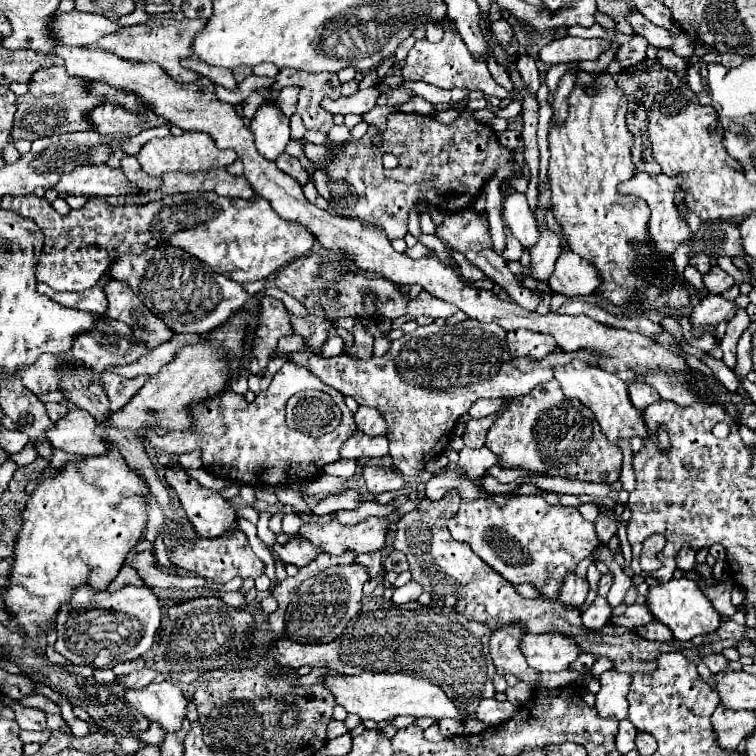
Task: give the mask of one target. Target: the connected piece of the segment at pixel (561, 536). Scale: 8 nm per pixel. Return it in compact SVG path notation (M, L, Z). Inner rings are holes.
M515 497L505 505L477 499L463 503L447 527L457 541L465 541L489 563L499 575L511 583L533 583L541 597L557 599L563 579L577 567L581 559L599 545L595 525L585 521L575 507L549 505L543 497Z

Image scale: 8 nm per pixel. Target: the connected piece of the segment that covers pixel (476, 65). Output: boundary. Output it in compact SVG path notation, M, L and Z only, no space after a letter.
M449 21L445 25L445 35L439 43L431 43L427 39L421 39L413 45L413 49L409 51L405 65L401 69L401 77L405 81L425 81L431 83L435 87L441 89L453 89L453 87L467 87L469 91L483 91L489 96L505 99L509 93L496 83L495 79L491 79L491 73L487 69L487 63L483 59L475 59L469 49L465 47L455 21Z

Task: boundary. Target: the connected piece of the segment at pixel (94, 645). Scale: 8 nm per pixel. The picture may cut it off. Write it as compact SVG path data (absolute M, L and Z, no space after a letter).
M87 585L75 589L75 595L63 605L63 611L59 611L55 619L55 631L57 631L57 641L55 641L55 651L61 653L67 661L75 665L89 665L93 669L107 669L115 667L123 661L141 657L145 651L151 649L153 639L159 631L161 625L161 609L159 601L153 595L149 587L135 587L135 585L125 585L119 591L95 591Z

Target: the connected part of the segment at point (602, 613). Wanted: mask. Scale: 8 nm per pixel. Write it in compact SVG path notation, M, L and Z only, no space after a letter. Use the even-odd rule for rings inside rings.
M597 597L587 611L583 611L583 621L587 627L601 627L609 621L613 607L607 603L605 597Z

